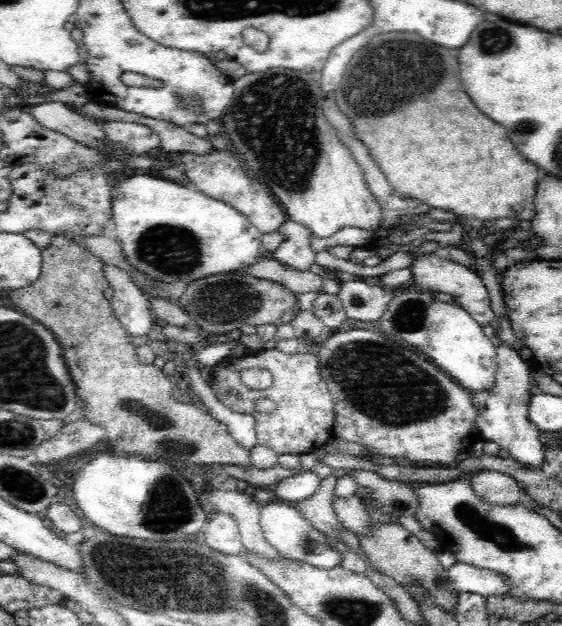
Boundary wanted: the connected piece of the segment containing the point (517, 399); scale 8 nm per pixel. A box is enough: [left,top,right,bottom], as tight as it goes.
[471,342,544,466]

